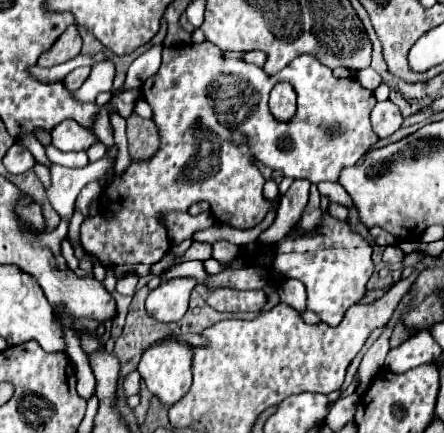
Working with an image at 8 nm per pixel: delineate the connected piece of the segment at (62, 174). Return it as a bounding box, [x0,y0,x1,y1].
[48,147,116,223]

